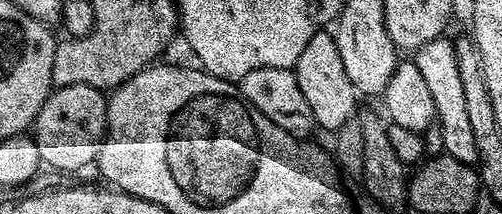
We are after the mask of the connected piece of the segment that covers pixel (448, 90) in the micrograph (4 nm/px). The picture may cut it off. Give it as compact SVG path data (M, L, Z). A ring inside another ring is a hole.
M441 38L426 42L426 46L416 49L414 63L422 73L422 78L434 98L436 124L441 130L446 155L463 164L475 165L478 158L478 146L474 142L474 134L471 132L470 122L466 118L466 97L462 94L462 82L458 78L456 50L453 41Z

